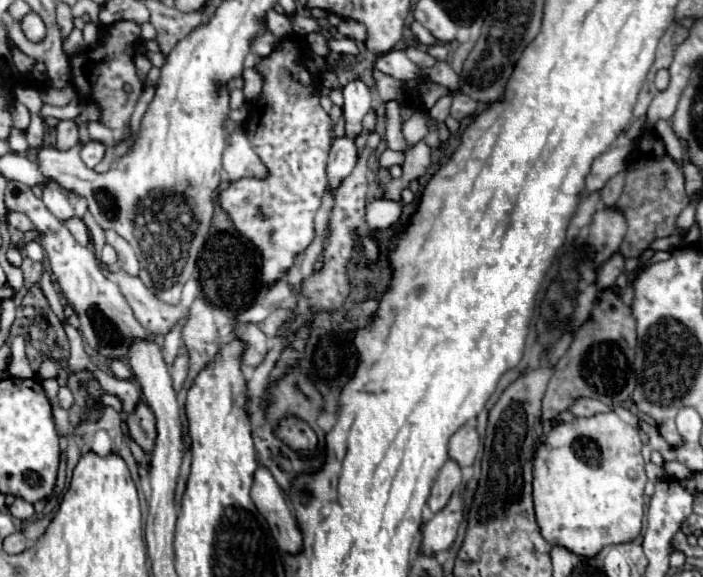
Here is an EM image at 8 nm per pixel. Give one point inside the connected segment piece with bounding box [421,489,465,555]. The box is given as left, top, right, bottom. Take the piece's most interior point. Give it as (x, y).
(439, 532)

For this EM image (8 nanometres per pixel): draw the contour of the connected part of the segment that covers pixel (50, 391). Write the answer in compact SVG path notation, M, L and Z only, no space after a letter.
M45 379L41 385L43 385L43 389L45 389L45 393L47 393L49 401L53 403L53 407L59 407L59 399L57 399L59 383L57 383L57 379Z

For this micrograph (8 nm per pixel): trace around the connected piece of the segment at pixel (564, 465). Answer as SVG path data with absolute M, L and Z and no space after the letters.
M597 413L563 423L539 445L533 469L533 503L541 535L547 543L571 549L581 557L595 557L611 543L627 543L639 537L643 525L643 489L647 483L645 463L641 457L639 433L623 423L617 413Z

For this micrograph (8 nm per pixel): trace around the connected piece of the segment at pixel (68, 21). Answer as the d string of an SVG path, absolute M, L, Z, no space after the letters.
M59 3L57 5L57 23L61 27L63 37L67 37L73 29L73 15L71 15L71 7L67 3Z

